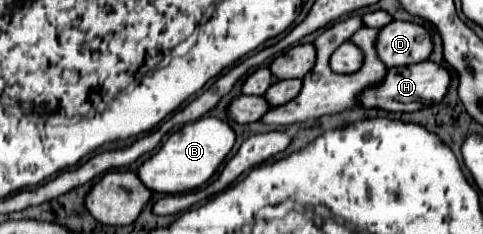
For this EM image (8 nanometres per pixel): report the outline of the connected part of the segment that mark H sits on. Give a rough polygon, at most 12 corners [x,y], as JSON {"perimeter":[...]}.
{"perimeter":[[434,61],[392,67],[364,107],[418,111],[440,103],[450,73]]}

